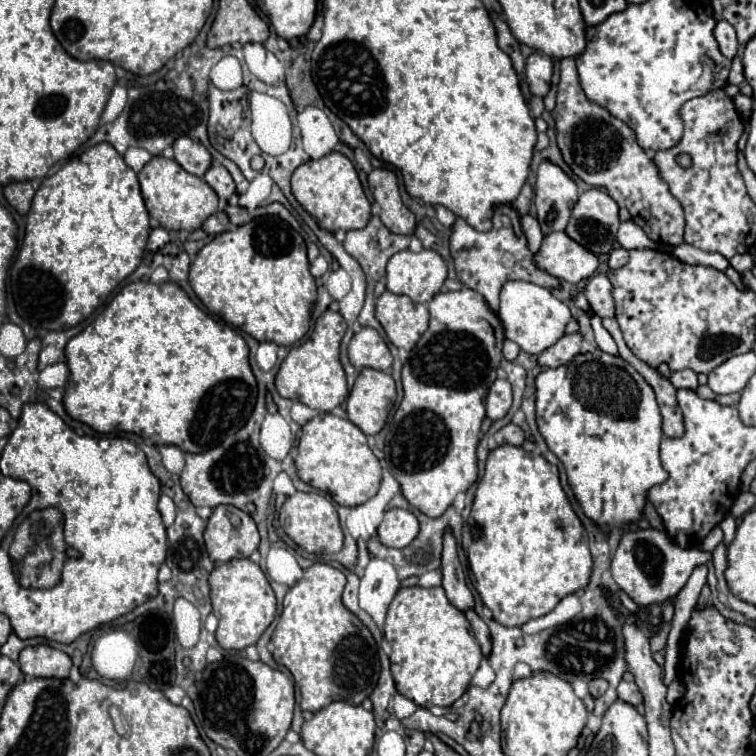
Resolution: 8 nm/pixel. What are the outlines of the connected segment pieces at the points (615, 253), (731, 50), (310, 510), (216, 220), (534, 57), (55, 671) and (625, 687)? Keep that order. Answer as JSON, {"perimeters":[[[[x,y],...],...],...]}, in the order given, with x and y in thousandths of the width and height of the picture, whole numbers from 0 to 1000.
{"perimeters":[[[[824,327],[811,329],[808,337],[806,337],[806,353],[808,353],[808,356],[819,356],[819,353],[824,353],[829,345],[832,345],[832,332],[824,329]]],[[[951,28],[948,36],[946,36],[946,52],[951,57],[954,70],[962,78],[970,78],[975,73],[978,57],[975,57],[975,44],[972,44],[972,36],[970,33],[964,33],[962,28]]],[[[398,652],[380,657],[380,663],[372,671],[369,692],[374,702],[406,731],[446,731],[454,724],[454,705],[446,684],[446,673],[438,663],[433,663],[422,652]]],[[[287,279],[269,295],[269,306],[274,311],[290,311],[290,308],[295,308],[300,303],[300,298],[303,298],[300,284],[295,279]]],[[[702,70],[694,89],[694,102],[700,110],[700,120],[708,128],[721,128],[729,118],[729,102],[731,102],[731,83],[718,70]]],[[[46,853],[46,856],[33,856],[28,861],[25,882],[38,896],[89,898],[94,885],[94,872],[89,864],[70,858],[65,853]]],[[[821,901],[819,909],[816,909],[816,919],[819,925],[835,930],[835,933],[845,933],[851,930],[851,919],[845,914],[845,909],[840,903],[829,903],[829,901]]]]}

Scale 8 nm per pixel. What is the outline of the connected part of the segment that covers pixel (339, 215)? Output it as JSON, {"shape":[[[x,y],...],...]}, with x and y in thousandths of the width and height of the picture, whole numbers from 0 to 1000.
{"shape":[[[435,202],[425,210],[396,218],[385,234],[385,250],[390,263],[401,271],[401,276],[411,282],[419,290],[422,300],[430,306],[443,308],[446,303],[480,303],[491,290],[491,269],[480,255],[467,216],[454,202]]]}

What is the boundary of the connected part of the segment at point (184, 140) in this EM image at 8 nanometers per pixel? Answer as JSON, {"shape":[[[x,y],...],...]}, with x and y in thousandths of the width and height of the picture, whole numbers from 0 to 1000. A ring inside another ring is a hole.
{"shape":[[[237,181],[237,184],[231,184],[231,189],[226,194],[231,200],[231,213],[247,229],[269,234],[269,229],[279,221],[279,205],[266,189],[261,189],[250,181]]]}

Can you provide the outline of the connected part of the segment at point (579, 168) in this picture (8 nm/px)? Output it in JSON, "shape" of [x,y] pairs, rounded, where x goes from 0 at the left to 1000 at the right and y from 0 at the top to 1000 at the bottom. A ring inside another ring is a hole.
{"shape":[[[742,78],[742,104],[737,112],[737,139],[731,144],[731,157],[737,168],[737,192],[745,205],[745,213],[755,221],[755,226],[771,237],[782,247],[800,250],[803,258],[819,271],[827,274],[835,282],[835,292],[845,298],[853,311],[874,324],[898,324],[903,321],[903,300],[906,300],[906,287],[903,287],[903,274],[901,269],[888,258],[882,242],[872,231],[872,221],[866,218],[864,208],[843,189],[837,171],[808,152],[800,142],[779,134],[766,112],[766,97],[761,89],[761,78]]]}

